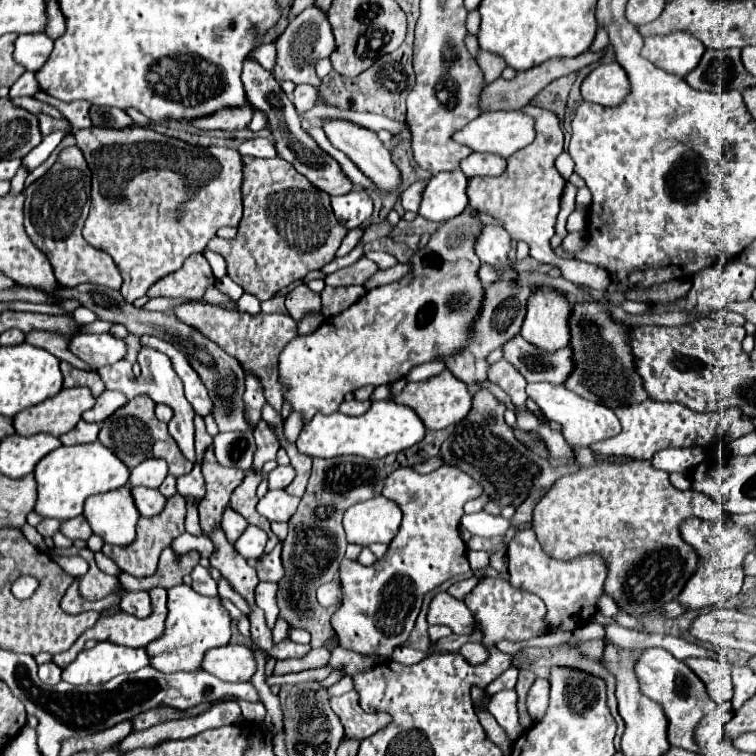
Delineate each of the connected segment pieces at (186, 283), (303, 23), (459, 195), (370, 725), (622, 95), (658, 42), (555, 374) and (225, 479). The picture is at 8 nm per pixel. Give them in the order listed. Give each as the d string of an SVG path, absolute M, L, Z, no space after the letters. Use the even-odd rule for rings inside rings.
M191 254L183 266L165 278L159 278L151 290L147 290L149 298L155 296L171 296L171 298L201 298L205 288L213 284L213 272L203 254Z
M317 6L305 8L297 18L293 18L289 22L285 32L275 42L277 60L275 60L273 76L277 80L291 80L293 84L311 84L311 86L315 86L317 96L319 96L321 80L315 74L315 62L325 58L325 56L329 58L329 54L333 52L333 46L335 46L335 40L333 40L327 16Z
M461 170L435 174L423 192L419 216L433 222L447 222L467 208L467 176Z
M347 692L343 696L331 698L331 706L333 710L339 714L343 726L345 726L345 734L349 738L367 738L371 734L375 734L377 730L385 728L391 722L391 714L387 712L365 712L359 706L359 694L357 692Z
M617 62L601 64L583 80L581 94L593 104L619 106L629 94L627 72Z
M687 32L645 38L643 56L675 76L687 76L701 60L705 46Z
M521 334L501 346L505 360L511 362L527 382L553 382L563 384L567 374L575 370L571 362L571 346L557 350L555 354L543 354L537 346L531 346Z
M211 448L205 452L205 464L203 464L203 476L207 482L207 494L199 502L199 518L201 518L201 530L205 536L215 530L215 526L221 524L223 510L229 504L231 492L243 482L243 470L239 468L221 468L219 462L215 462L215 454Z

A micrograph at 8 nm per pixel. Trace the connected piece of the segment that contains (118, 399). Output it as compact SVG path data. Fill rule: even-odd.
M105 390L105 392L97 398L95 406L83 414L83 420L85 420L85 422L103 422L105 418L109 418L115 410L119 410L119 408L125 406L125 404L127 404L127 398L125 398L123 394Z

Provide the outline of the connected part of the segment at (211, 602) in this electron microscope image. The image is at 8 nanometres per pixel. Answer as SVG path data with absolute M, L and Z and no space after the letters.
M179 584L169 590L169 614L165 620L163 634L145 646L151 654L151 666L163 674L173 672L195 672L203 670L201 660L209 648L225 646L231 638L231 616L219 598L209 598L197 594L191 586Z

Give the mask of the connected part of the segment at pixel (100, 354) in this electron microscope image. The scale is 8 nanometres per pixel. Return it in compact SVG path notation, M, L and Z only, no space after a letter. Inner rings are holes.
M77 334L71 340L71 352L93 368L115 364L127 356L127 344L121 338L105 334Z

